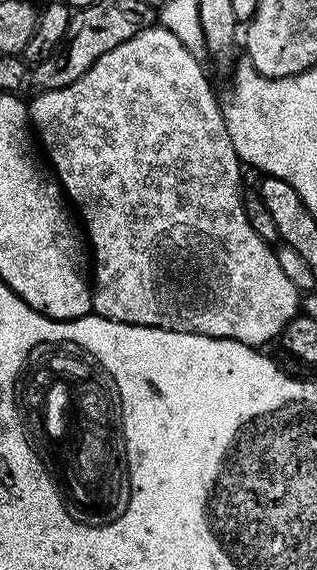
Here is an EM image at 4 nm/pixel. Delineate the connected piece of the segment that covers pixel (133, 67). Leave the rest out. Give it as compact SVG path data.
M165 25L145 27L139 35L124 41L124 45L116 45L116 49L104 53L104 57L95 61L79 79L72 81L72 85L35 94L35 99L29 100L28 103L30 121L36 132L37 142L41 150L42 147L46 150L51 163L49 166L61 183L67 200L73 204L76 211L78 206L77 214L92 252L93 314L121 323L207 335L213 339L231 339L237 343L247 343L250 347L261 348L262 343L268 342L269 339L277 340L282 330L299 314L300 293L280 269L275 248L262 240L248 223L243 203L244 167L228 137L219 96L214 96L210 79L206 76L205 69L198 64L198 58L199 56L189 51L180 41L180 37L173 35Z

